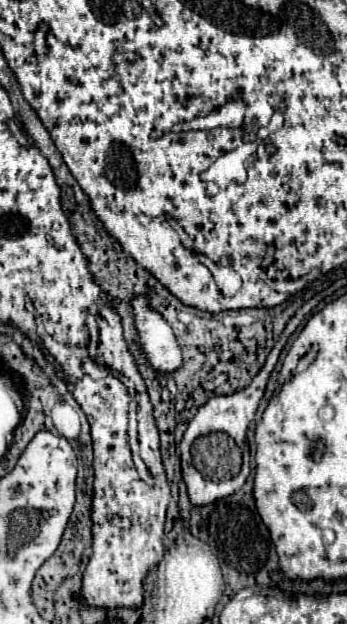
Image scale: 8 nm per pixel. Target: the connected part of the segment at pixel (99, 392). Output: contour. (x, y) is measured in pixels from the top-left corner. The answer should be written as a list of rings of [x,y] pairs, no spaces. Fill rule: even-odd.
[[[99,308],[99,346],[97,346],[97,356],[95,362],[109,368],[111,376],[103,380],[91,380],[85,376],[83,380],[77,382],[73,396],[83,408],[89,426],[91,426],[91,440],[93,440],[93,502],[91,502],[91,534],[93,534],[93,554],[89,556],[87,570],[83,572],[83,586],[81,586],[81,600],[83,604],[95,604],[99,608],[141,608],[145,590],[143,590],[143,580],[149,570],[157,568],[157,564],[163,558],[163,524],[165,524],[165,510],[171,500],[169,494],[169,484],[165,478],[165,470],[161,464],[161,454],[159,454],[159,432],[153,422],[153,408],[149,402],[149,396],[145,392],[145,386],[137,388],[137,420],[139,420],[139,454],[141,460],[147,466],[149,472],[149,482],[141,480],[133,458],[131,458],[131,448],[129,448],[129,436],[127,436],[127,404],[129,404],[129,394],[125,384],[121,382],[119,376],[127,376],[125,372],[133,370],[133,384],[143,384],[143,378],[139,376],[131,354],[127,352],[127,344],[123,340],[123,328],[119,322],[119,316],[111,308]]]

